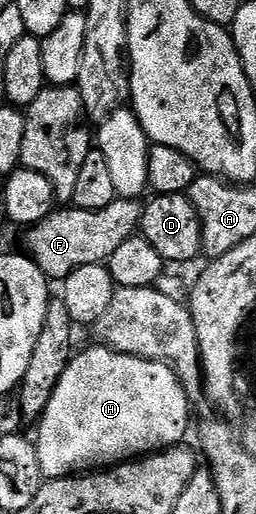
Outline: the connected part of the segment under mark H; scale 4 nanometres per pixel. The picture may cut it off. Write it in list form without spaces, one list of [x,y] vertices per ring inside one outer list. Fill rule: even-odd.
[[[103,345],[95,346],[86,348],[81,355],[79,352],[68,364],[54,389],[54,397],[50,397],[50,405],[46,405],[46,413],[38,420],[40,432],[34,435],[34,442],[45,480],[66,479],[89,469],[167,451],[169,447],[185,442],[190,399],[173,371],[153,359],[123,355]]]

